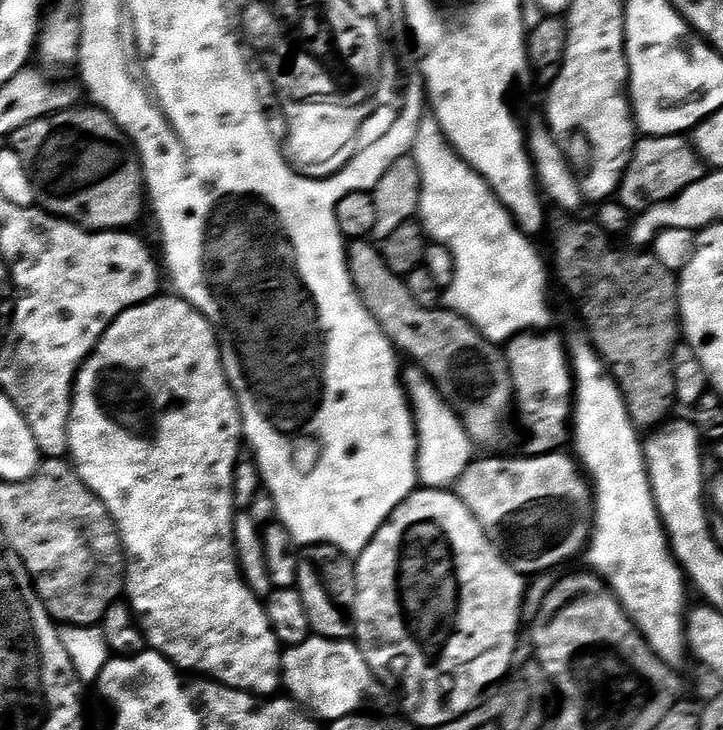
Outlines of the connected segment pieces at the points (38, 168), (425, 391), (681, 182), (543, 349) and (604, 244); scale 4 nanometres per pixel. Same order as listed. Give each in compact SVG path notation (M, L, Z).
M77 106L69 108L67 112L56 112L52 116L43 116L34 122L26 122L26 126L22 126L17 132L12 133L10 137L10 147L13 152L18 154L18 158L22 158L22 162L26 166L28 176L35 186L38 196L39 207L45 212L52 213L53 216L61 216L63 220L70 220L73 224L79 224L80 227L89 229L94 232L115 232L117 230L128 230L140 220L140 215L146 212L146 189L144 186L144 171L140 165L140 156L132 146L132 141L125 136L118 125L108 117L105 112L101 112L95 106Z
M418 367L409 369L403 373L402 383L412 406L412 421L416 424L416 475L425 488L451 489L474 459L472 439L466 434L456 412L432 385L430 377Z
M687 135L679 136L644 136L637 139L636 146L632 150L632 160L628 163L626 174L622 178L618 189L618 199L622 206L628 208L629 213L639 214L650 206L661 204L667 200L673 200L686 186L694 186L706 175L706 165L696 152L696 145Z
M552 330L523 333L508 341L506 359L512 379L514 412L520 415L520 424L528 431L527 451L534 456L545 456L547 452L561 451L567 440L569 443L570 421L574 416L574 377L565 337L555 336Z
M553 209L548 216L547 229L548 234L556 238L556 244L554 246L554 276L556 276L559 282L566 288L569 296L576 302L576 306L579 309L578 312L588 330L586 331L588 339L592 343L592 347L599 353L600 357L604 359L604 363L608 365L608 371L616 380L616 385L619 387L620 392L623 394L624 405L627 408L627 413L630 414L632 424L638 430L655 429L659 427L670 415L671 408L675 407L676 391L674 390L674 378L673 378L673 352L677 345L680 343L682 336L682 325L680 322L679 312L679 281L677 275L672 273L660 262L658 262L650 252L639 252L631 250L632 252L608 252L610 248L611 237L609 233L602 232L600 225L591 219L584 220L582 222L576 220L560 209Z

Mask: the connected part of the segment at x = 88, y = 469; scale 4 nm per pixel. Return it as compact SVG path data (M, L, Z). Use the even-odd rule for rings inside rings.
M158 294L147 304L127 308L104 331L104 337L96 344L92 355L76 373L76 382L72 386L72 413L68 423L70 460L84 485L106 506L120 532L120 543L124 546L126 557L126 600L143 631L145 641L181 670L189 668L192 671L189 673L203 674L227 688L251 692L253 696L261 698L272 698L282 688L282 645L270 626L267 607L262 603L261 597L252 593L250 586L240 575L240 564L236 560L234 546L232 483L234 466L242 455L240 444L242 448L244 440L240 407L224 369L216 329L193 304L187 304L175 294L164 295Z

